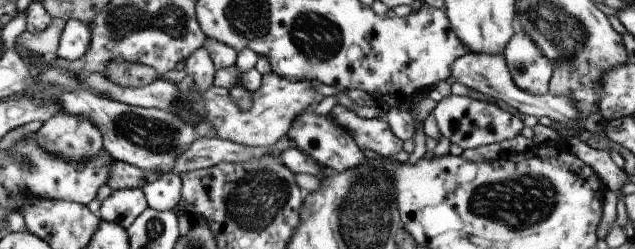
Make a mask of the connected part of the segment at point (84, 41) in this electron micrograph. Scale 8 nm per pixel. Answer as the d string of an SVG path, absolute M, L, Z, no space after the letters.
M69 20L60 37L55 57L65 61L80 60L90 48L92 30L79 20Z

